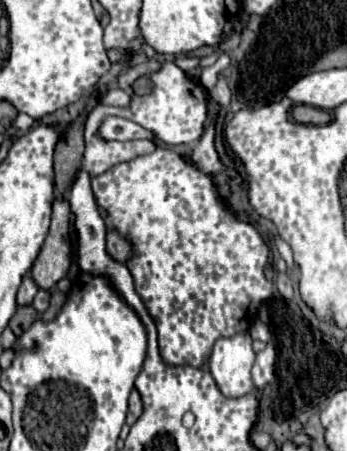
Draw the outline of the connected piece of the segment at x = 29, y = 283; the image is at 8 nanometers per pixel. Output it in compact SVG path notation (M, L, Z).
M31 274L23 276L23 282L21 282L21 288L19 288L19 294L17 294L17 302L19 304L31 304L33 302L33 296L37 294L37 284L33 280Z

